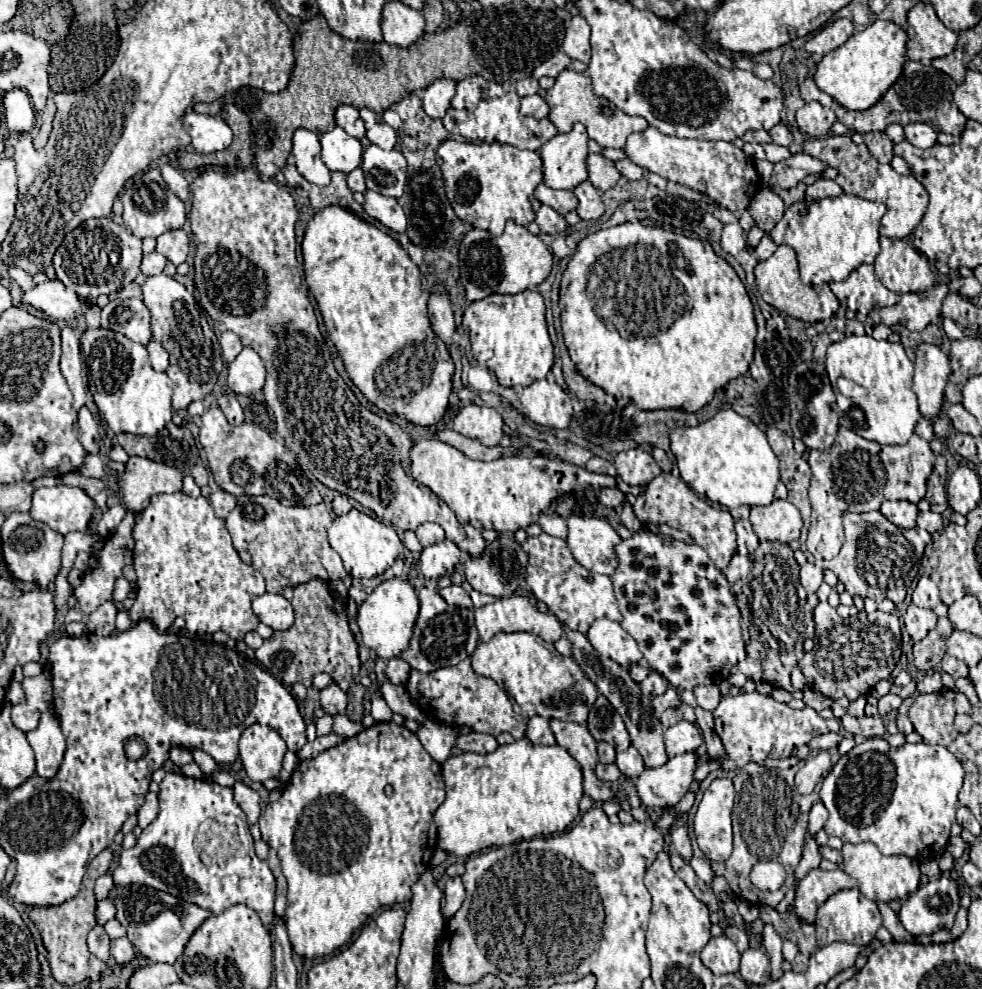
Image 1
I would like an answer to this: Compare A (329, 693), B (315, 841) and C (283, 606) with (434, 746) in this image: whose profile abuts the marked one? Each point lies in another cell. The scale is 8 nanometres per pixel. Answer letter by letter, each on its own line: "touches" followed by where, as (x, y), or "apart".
A: apart
B: touches (425, 749)
C: apart

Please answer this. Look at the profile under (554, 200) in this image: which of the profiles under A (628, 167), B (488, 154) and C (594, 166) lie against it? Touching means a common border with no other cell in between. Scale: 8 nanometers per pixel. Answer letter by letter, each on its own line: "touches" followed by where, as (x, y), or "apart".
A: apart
B: touches (535, 196)
C: apart

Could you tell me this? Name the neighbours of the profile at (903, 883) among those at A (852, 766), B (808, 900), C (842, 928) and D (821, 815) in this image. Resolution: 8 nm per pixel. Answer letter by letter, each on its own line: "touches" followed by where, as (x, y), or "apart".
A: touches (880, 850)
B: touches (849, 875)
C: touches (865, 895)
D: apart

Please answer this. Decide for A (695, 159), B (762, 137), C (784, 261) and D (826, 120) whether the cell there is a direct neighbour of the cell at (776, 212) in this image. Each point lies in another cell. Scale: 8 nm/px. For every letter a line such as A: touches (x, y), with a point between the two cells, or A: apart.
A: touches (753, 196)
B: apart
C: apart
D: apart

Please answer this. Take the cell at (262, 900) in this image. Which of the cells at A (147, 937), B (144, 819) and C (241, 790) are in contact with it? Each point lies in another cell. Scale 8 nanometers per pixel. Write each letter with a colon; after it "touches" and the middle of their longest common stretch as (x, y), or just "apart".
A: touches (166, 892)
B: touches (157, 813)
C: touches (244, 813)

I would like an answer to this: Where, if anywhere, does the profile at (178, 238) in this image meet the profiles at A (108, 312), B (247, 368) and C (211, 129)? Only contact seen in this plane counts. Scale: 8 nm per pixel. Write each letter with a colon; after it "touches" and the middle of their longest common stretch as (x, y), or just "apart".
A: apart
B: apart
C: apart

